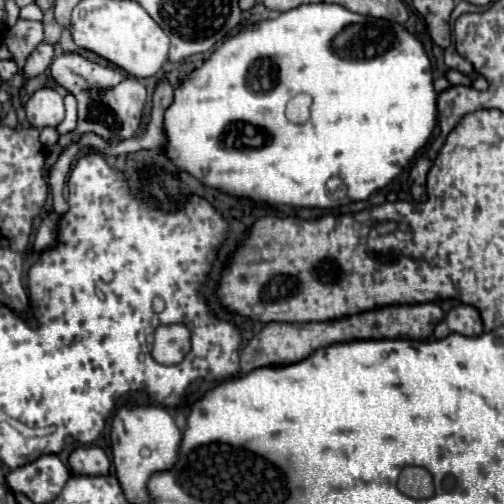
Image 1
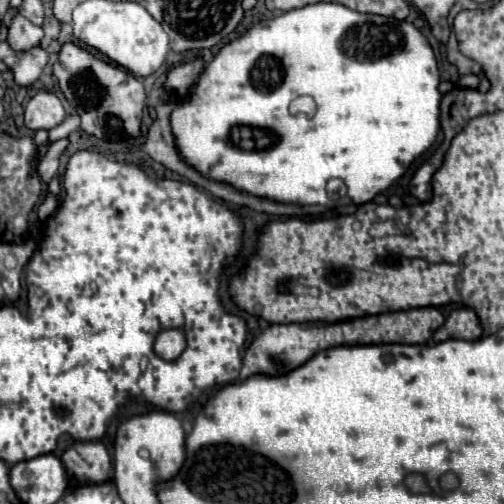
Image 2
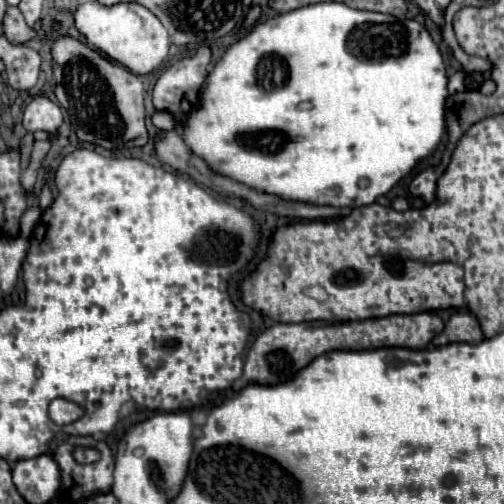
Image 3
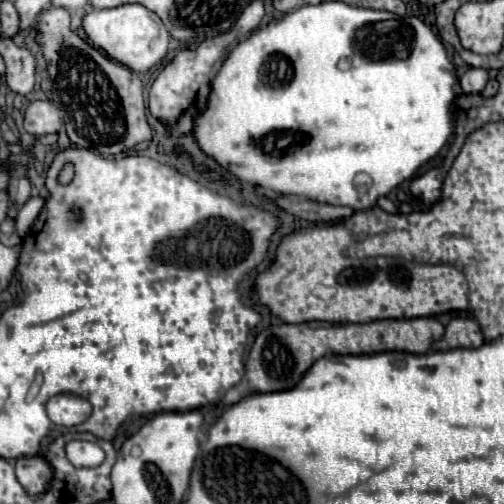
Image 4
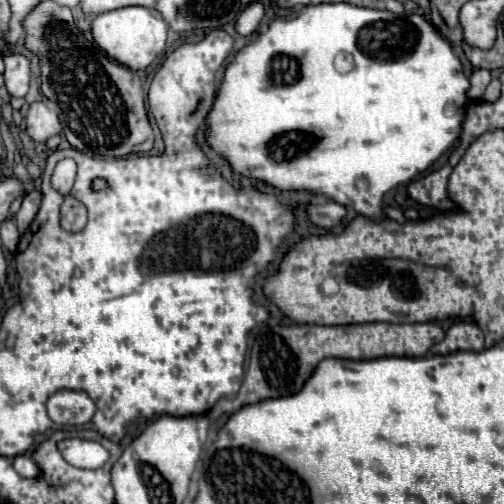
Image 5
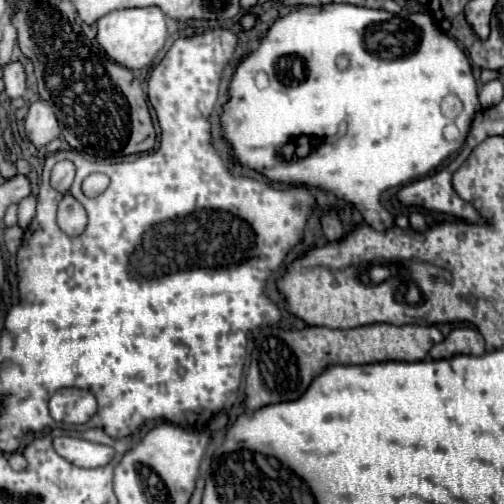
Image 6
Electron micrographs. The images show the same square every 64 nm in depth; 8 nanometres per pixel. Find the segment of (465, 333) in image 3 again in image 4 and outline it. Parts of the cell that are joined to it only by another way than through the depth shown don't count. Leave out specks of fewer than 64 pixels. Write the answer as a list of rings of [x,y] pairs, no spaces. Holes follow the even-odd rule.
[[[454,318],[446,326],[442,340],[432,344],[432,350],[452,350],[452,348],[480,348],[484,344],[480,326],[474,318]]]

